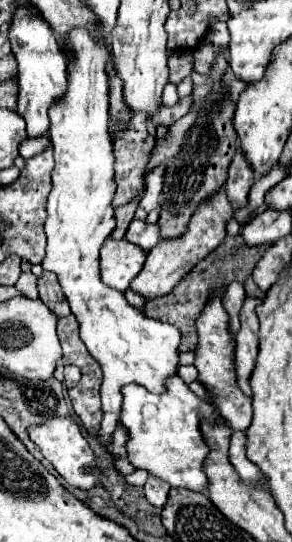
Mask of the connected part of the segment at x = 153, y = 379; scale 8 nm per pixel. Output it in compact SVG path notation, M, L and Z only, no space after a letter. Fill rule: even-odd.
M71 29L69 35L69 47L73 49L73 57L69 59L67 73L69 73L69 87L67 95L51 105L49 117L51 117L51 143L55 149L55 169L53 169L53 189L49 193L47 201L47 219L45 219L45 233L47 233L47 255L43 259L43 269L53 271L59 279L61 291L71 305L71 313L77 317L81 341L89 349L89 353L95 357L95 361L101 365L103 371L103 385L101 385L101 411L103 421L99 427L99 441L103 447L111 441L109 435L117 429L121 405L121 387L127 383L145 385L149 391L163 391L163 379L177 373L179 367L179 331L163 321L155 321L145 317L139 309L129 305L123 291L117 291L113 287L107 287L101 281L99 275L99 251L103 243L109 239L109 235L115 229L115 211L111 207L117 183L113 179L113 145L109 135L109 83L107 83L107 59L109 49L101 41L93 41L91 35L83 29Z

